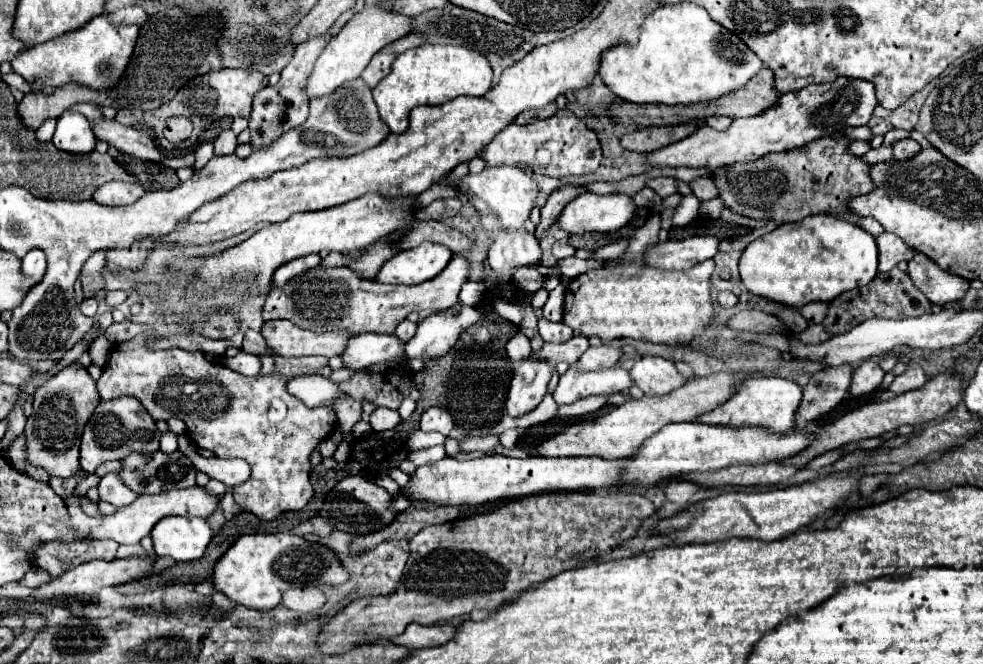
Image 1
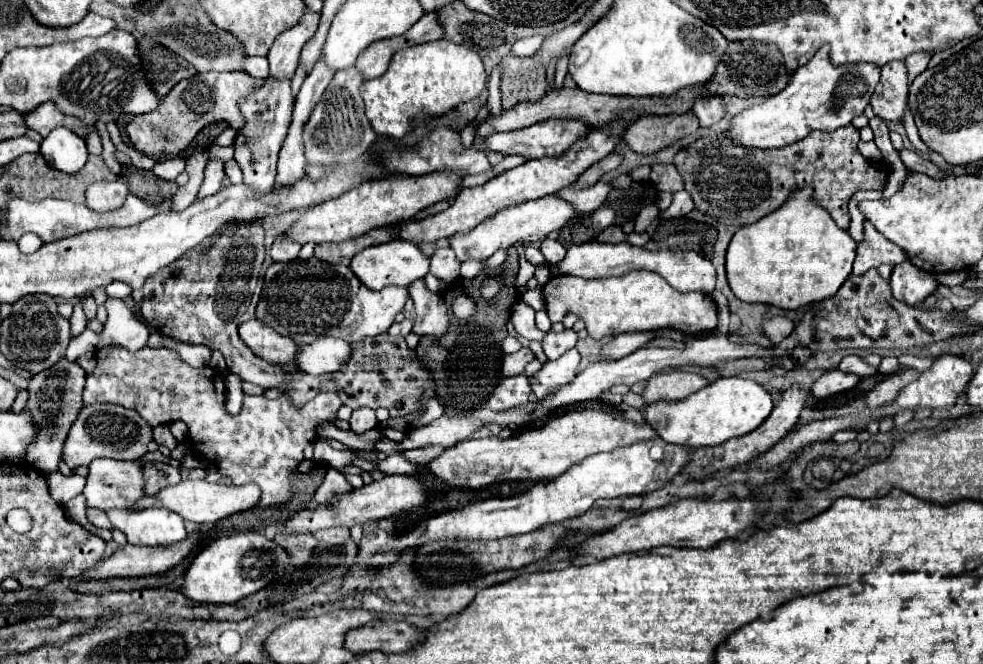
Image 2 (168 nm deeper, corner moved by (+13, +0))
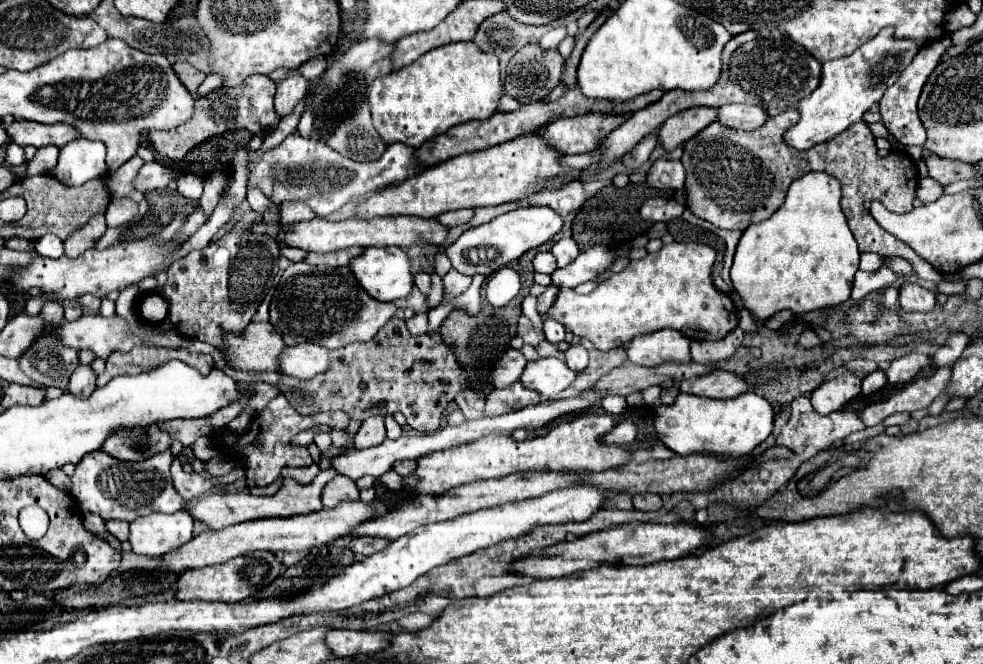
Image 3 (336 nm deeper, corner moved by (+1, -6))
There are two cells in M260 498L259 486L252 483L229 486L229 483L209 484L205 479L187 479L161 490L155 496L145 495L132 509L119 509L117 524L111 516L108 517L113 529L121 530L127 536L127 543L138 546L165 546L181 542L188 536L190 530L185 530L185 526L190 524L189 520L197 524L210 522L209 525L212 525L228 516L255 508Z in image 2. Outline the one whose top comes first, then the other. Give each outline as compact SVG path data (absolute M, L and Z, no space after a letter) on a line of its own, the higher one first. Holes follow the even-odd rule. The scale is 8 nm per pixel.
M183 480L180 484L174 484L161 490L159 494L155 496L145 495L140 498L137 504L132 507L133 510L143 510L143 508L164 508L171 510L179 514L180 518L183 518L184 522L190 524L191 522L197 522L197 524L203 524L203 522L210 522L209 525L217 523L218 520L228 518L239 512L245 512L255 508L261 498L261 490L259 486L249 483L242 486L229 486L227 484L209 484L207 480Z
M143 508L143 510L119 509L119 522L115 524L113 518L109 517L113 529L121 530L127 536L127 543L138 546L165 546L181 542L188 536L189 529L187 522L180 518L179 514L166 510L164 508Z

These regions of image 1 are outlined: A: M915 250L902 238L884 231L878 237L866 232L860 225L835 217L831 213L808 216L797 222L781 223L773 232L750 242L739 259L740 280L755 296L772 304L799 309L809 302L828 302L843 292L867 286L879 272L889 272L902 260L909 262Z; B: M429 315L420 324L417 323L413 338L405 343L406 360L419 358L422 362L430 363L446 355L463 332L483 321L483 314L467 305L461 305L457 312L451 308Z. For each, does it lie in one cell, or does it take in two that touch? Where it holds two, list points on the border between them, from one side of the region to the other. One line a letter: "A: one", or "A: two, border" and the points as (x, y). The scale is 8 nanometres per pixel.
A: two, border (876, 237), (877, 269), (879, 271)
B: one

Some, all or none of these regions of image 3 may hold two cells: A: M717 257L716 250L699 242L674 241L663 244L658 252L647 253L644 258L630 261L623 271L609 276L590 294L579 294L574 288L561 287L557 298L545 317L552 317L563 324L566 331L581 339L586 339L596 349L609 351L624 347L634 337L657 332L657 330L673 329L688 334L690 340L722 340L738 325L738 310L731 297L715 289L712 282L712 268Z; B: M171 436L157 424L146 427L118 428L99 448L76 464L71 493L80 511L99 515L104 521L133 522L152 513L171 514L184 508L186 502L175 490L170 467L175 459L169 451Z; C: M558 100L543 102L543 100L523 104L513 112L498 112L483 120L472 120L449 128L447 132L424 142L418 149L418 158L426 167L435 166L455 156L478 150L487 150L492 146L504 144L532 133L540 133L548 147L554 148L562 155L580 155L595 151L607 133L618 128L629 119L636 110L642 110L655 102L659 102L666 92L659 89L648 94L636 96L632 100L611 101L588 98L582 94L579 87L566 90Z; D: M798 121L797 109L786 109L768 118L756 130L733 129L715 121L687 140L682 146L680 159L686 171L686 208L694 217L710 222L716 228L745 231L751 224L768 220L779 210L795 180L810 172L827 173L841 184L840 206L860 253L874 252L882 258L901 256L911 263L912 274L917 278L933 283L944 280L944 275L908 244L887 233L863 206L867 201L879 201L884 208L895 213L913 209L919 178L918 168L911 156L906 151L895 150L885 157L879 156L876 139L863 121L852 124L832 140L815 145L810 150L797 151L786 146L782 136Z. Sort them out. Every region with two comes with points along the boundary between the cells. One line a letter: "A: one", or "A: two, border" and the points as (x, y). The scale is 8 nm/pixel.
A: one
B: two, border (168, 450), (159, 451), (155, 455), (139, 461), (121, 460), (105, 451), (99, 451)
C: two, border (630, 114), (613, 114), (597, 111), (563, 116), (550, 121), (540, 133)
D: one

